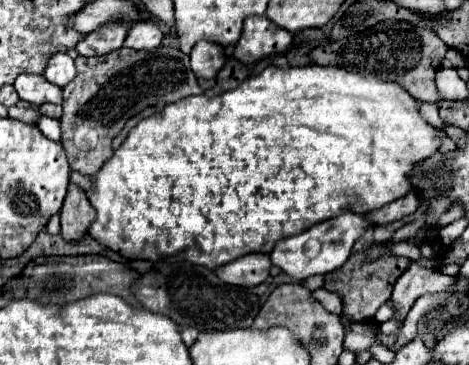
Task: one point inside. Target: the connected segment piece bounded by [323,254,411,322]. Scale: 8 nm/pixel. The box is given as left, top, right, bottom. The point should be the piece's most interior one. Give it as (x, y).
(363, 287)

